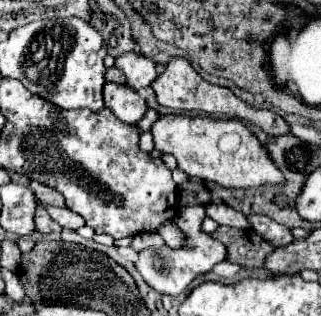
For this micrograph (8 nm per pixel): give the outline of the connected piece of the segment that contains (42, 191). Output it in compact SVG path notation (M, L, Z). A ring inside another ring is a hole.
M31 180L31 190L35 192L37 200L45 206L59 206L59 208L65 206L65 198L57 190L53 190L53 188L37 182L37 180Z

